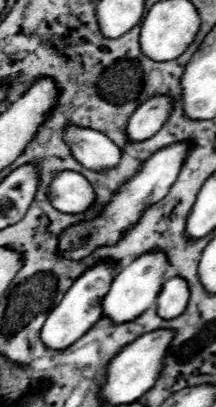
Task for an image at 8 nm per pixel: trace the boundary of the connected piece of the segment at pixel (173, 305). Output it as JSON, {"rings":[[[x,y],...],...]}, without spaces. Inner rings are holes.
{"rings":[[[178,275],[164,281],[162,291],[158,295],[158,315],[164,319],[174,319],[184,313],[184,307],[188,305],[188,283],[180,279]]]}

